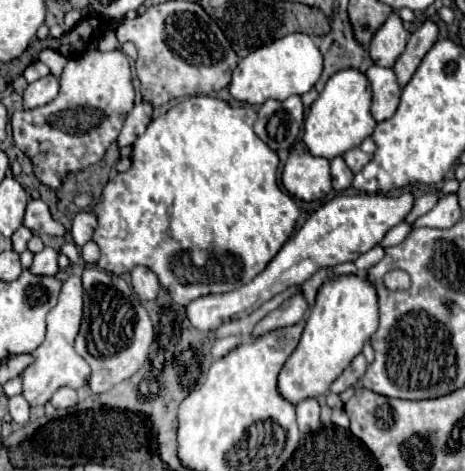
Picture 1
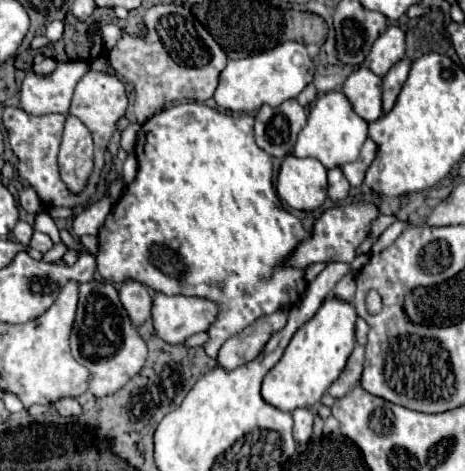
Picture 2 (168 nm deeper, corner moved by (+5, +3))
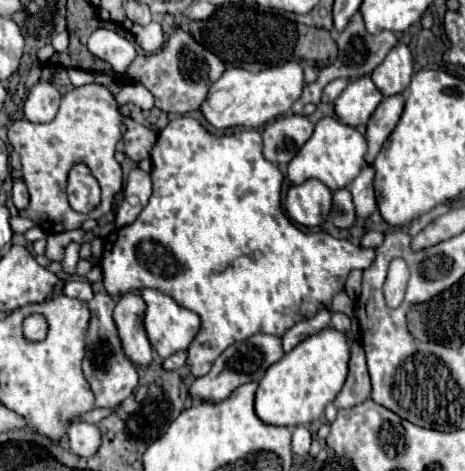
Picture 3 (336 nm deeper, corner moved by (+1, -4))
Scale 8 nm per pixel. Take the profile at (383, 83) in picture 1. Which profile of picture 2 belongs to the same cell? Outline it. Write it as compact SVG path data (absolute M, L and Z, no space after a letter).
M361 66L345 80L341 88L343 92L347 92L347 98L351 100L355 112L367 122L373 122L383 114L381 84L383 84L381 76Z

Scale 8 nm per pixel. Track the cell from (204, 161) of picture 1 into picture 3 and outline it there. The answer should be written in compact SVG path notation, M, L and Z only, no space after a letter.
M177 117L159 133L151 161L153 195L131 225L109 235L101 263L103 285L109 295L145 287L159 289L173 295L179 305L199 313L201 329L187 349L187 367L195 377L207 375L213 361L235 341L245 341L257 331L283 337L295 323L317 315L321 309L331 311L331 299L345 287L349 271L367 269L375 259L375 249L357 247L329 233L303 233L283 215L283 175L275 163L263 157L263 141L255 129L217 137L191 117Z

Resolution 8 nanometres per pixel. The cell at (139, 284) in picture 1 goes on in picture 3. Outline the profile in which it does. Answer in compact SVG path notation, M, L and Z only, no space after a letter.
M125 293L113 311L113 321L125 357L133 365L145 369L153 361L153 349L143 329L143 315L145 303L139 293Z

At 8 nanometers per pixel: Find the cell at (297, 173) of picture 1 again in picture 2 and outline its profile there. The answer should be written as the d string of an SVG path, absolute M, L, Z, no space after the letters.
M285 156L277 176L277 194L291 208L319 208L327 198L327 168L315 158Z

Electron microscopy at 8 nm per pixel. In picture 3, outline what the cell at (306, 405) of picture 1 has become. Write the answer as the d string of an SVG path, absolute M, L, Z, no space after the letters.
M293 427L293 441L291 441L291 449L295 455L307 455L309 453L309 445L311 445L311 433L307 427Z

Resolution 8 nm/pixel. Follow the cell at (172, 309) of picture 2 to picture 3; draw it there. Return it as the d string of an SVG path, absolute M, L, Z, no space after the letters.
M143 289L139 291L139 295L143 297L147 309L145 309L145 317L143 317L143 325L145 325L145 331L147 331L147 339L151 343L151 347L155 349L155 353L165 359L177 351L185 351L191 343L191 339L197 335L199 331L199 317L181 307L173 297L165 295L163 291L159 289Z

